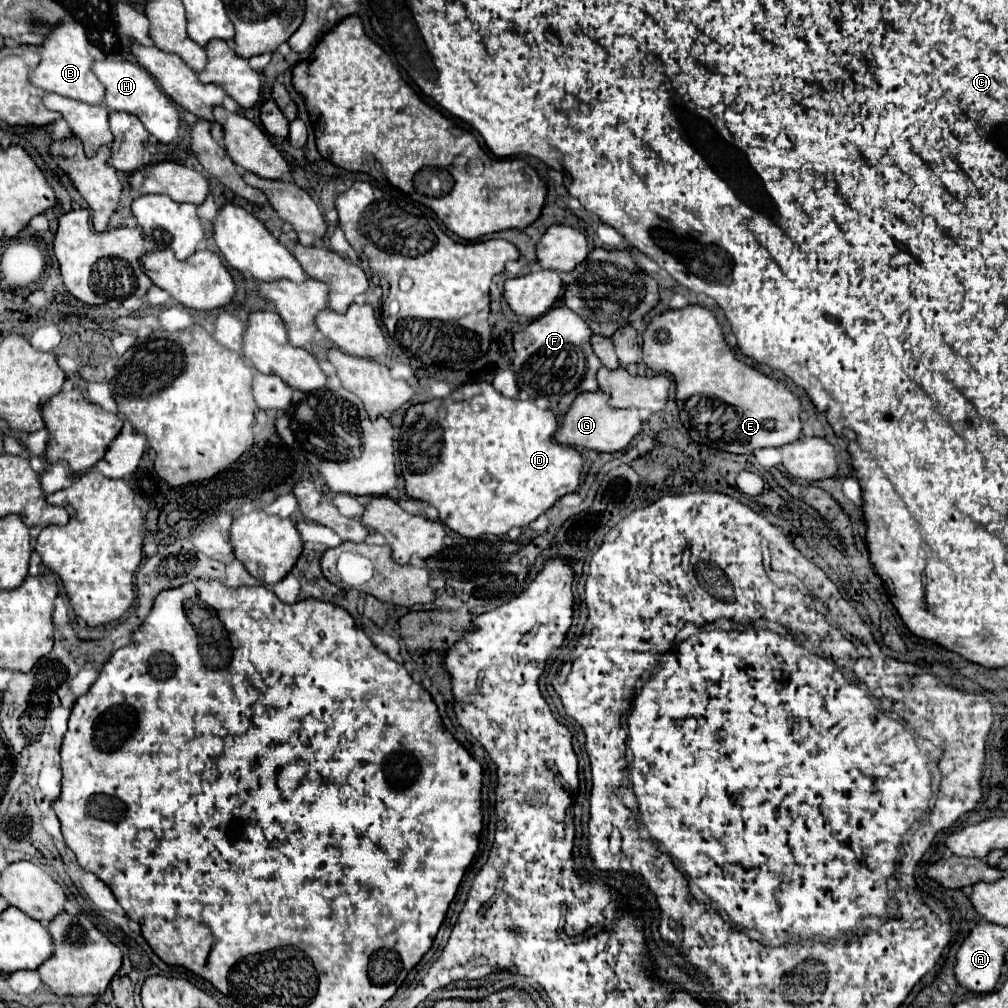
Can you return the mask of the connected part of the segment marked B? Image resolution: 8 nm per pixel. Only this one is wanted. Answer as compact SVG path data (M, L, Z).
M64 19L42 43L40 63L32 73L32 83L48 93L58 93L62 97L70 97L88 105L104 103L104 85L100 85L98 77L92 73L94 57L88 51L86 27L76 23L74 19Z

